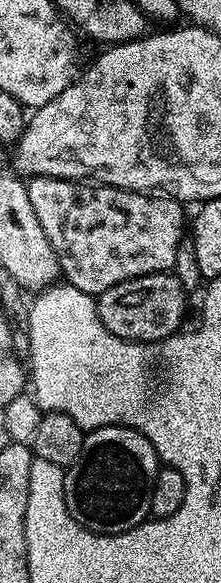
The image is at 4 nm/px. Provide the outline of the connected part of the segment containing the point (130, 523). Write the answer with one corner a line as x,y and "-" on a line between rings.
120,424
90,429
83,437
80,454
65,472
65,502
69,506
69,514
83,527
100,534
127,532
130,528
136,528
151,516
151,482
160,467
160,458
149,438
137,430

